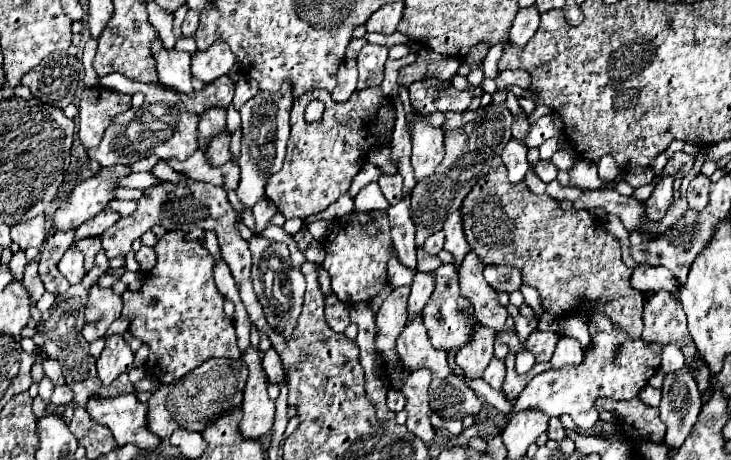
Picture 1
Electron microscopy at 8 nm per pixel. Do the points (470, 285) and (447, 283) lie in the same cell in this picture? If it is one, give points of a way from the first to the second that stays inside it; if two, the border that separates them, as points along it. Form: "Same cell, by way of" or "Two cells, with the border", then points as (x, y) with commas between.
Two cells, with the border (458, 269), (460, 293), (473, 304), (478, 323)

